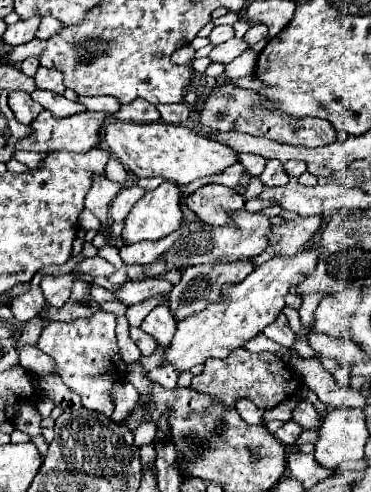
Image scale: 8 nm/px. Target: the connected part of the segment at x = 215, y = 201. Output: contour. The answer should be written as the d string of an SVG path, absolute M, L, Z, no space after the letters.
M205 184L185 198L185 206L193 210L197 218L203 220L205 224L223 226L227 224L229 212L235 212L235 210L259 212L269 204L263 204L263 200L259 198L247 200L245 196L239 196L231 192L231 188L221 184Z

